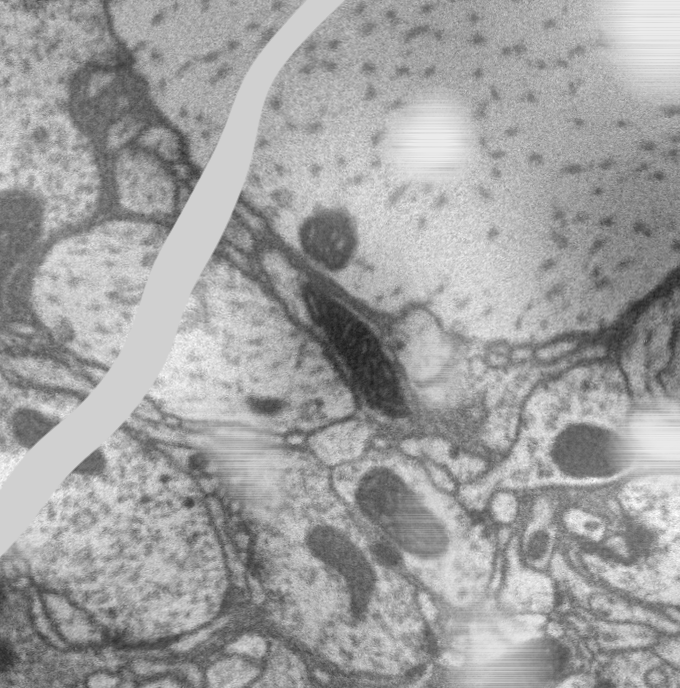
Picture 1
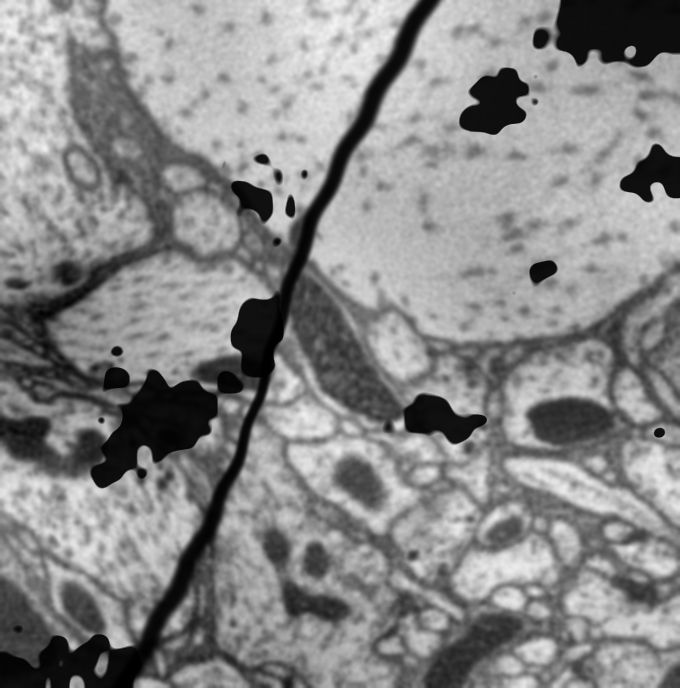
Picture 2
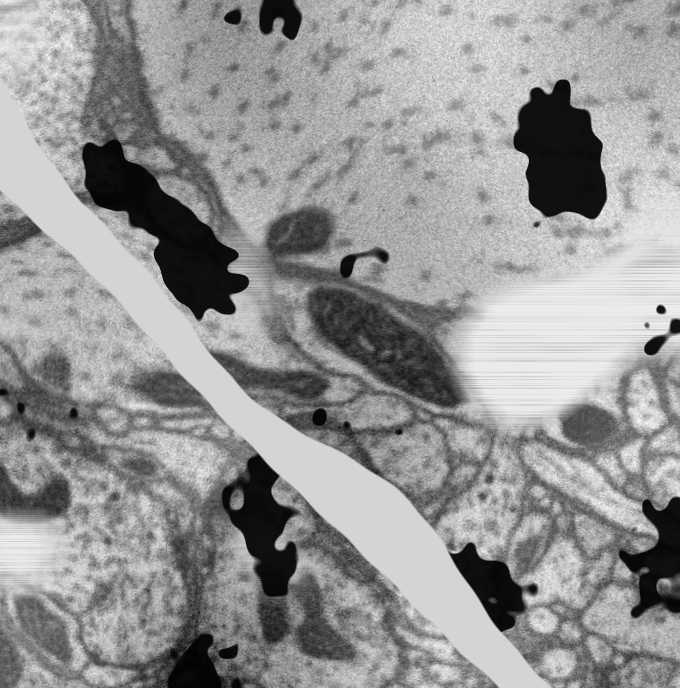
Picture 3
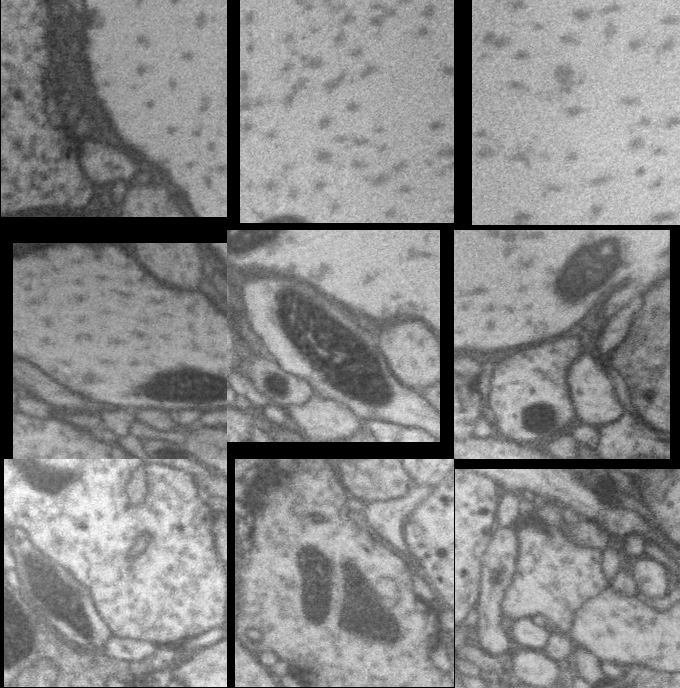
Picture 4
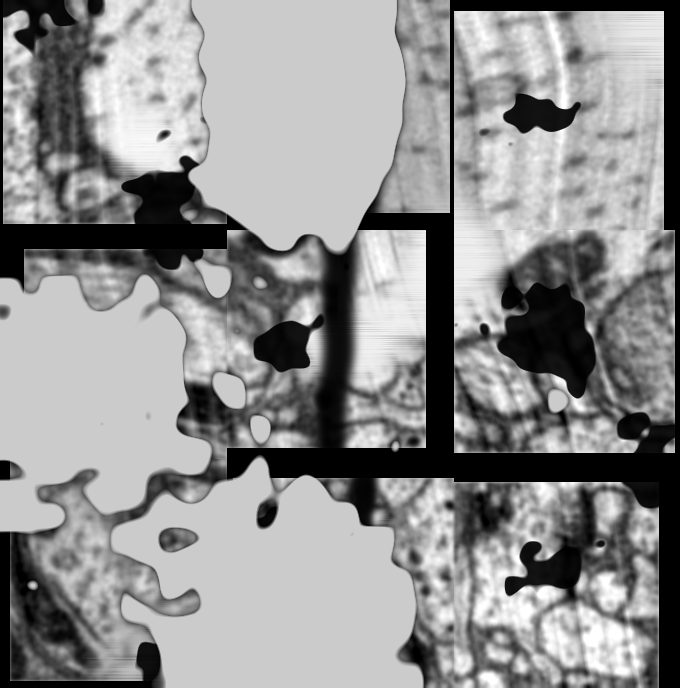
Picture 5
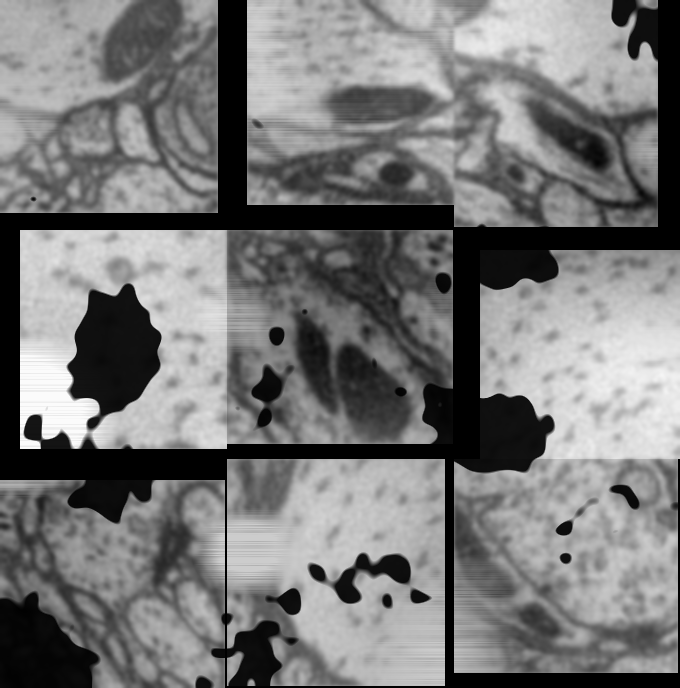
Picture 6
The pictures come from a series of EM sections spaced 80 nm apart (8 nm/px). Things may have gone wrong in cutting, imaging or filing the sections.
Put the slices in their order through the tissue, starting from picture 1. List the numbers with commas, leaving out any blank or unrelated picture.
1, 2, 3, 4, 5, 6

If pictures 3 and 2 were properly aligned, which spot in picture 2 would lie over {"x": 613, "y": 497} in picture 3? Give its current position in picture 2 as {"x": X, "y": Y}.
{"x": 595, "y": 487}

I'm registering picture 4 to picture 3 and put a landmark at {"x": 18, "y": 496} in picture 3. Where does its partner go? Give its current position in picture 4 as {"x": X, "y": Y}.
{"x": 45, "y": 468}

